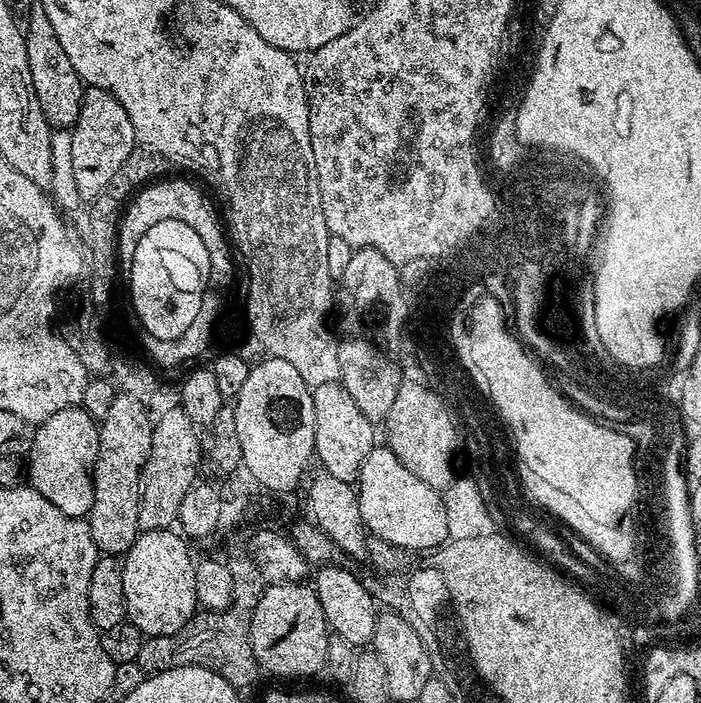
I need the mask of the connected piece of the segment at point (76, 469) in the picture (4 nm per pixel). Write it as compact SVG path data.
M83 406L58 410L41 424L35 425L34 446L26 457L26 480L46 502L58 506L62 514L87 517L94 506L92 467L96 464L100 426Z

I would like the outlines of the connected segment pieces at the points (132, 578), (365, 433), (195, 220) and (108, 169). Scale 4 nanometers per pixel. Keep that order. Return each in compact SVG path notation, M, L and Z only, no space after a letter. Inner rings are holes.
M172 528L150 530L141 532L130 546L130 550L122 557L122 590L126 593L127 619L134 626L138 626L138 630L144 633L145 637L180 632L188 626L188 621L193 619L198 611L194 590L197 561L192 560L192 552L187 543L189 544L189 541Z
M326 382L312 389L314 402L314 426L316 427L315 459L325 473L334 478L342 478L342 482L355 485L360 478L360 467L366 462L366 454L377 443L378 432L373 421L358 410L358 402L350 398L350 394L339 382ZM377 436L377 440L376 440Z
M161 178L153 183L143 185L127 201L126 207L123 209L118 224L124 227L124 240L118 236L116 238L116 247L124 244L124 252L134 252L138 246L140 239L146 234L146 230L150 230L150 226L154 226L158 222L166 222L167 220L177 220L176 212L180 212L180 216L184 216L182 223L186 220L186 226L196 224L194 234L201 236L221 236L226 232L225 225L216 228L216 223L221 220L218 216L212 220L213 216L218 214L217 205L208 208L212 202L207 195L204 195L195 188L188 180L172 180L173 178Z
M91 86L83 89L83 100L75 127L71 129L73 145L71 157L74 162L74 183L78 186L81 201L92 202L108 188L112 173L112 126L118 126L118 120L112 116L125 116L122 102L101 88Z

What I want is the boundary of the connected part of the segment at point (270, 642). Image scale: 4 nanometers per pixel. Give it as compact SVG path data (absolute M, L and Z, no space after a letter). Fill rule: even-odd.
M307 583L270 584L264 588L250 622L250 642L256 663L276 676L316 676L325 671L330 629L315 587Z

